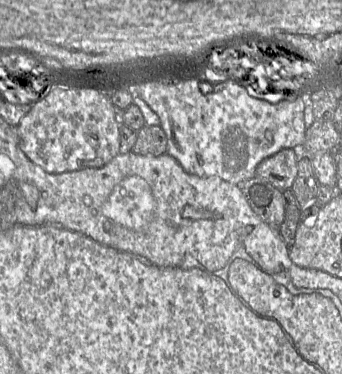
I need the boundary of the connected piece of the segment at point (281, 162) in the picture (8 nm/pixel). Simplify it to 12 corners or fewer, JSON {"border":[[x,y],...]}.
{"border":[[283,149],[261,161],[254,177],[281,191],[292,187],[300,151]]}

